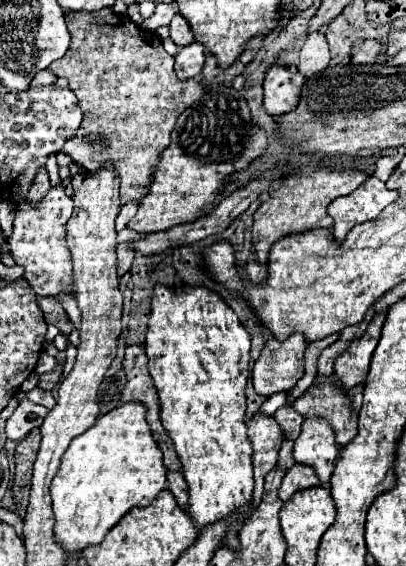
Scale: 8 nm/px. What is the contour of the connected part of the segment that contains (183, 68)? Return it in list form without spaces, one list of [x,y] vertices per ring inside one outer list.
[[[193,41],[191,45],[183,47],[177,55],[175,55],[175,73],[177,79],[191,79],[201,75],[205,63],[205,47],[199,45],[197,41]]]

